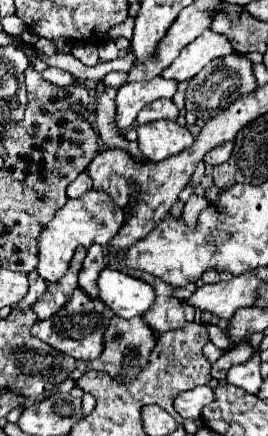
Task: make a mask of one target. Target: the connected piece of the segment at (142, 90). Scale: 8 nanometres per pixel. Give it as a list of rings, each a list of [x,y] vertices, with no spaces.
[[[153,78],[147,82],[129,82],[123,88],[119,88],[117,94],[117,124],[121,130],[127,130],[137,120],[137,114],[143,106],[149,102],[155,102],[159,98],[173,98],[177,92],[179,82],[167,80],[167,78]]]

